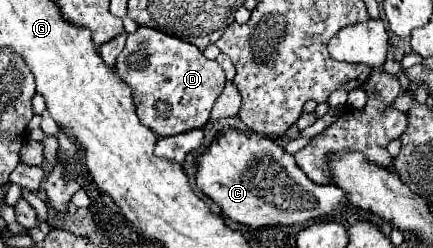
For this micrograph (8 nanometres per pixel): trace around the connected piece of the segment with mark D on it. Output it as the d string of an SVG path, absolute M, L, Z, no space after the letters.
M139 27L127 35L115 71L131 87L141 123L161 137L203 127L225 85L225 73L215 59L207 59L195 45L179 37L149 27Z

